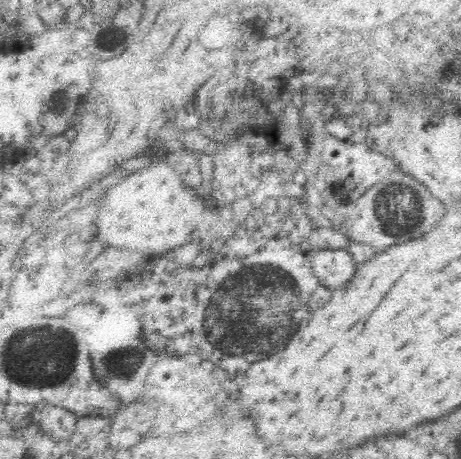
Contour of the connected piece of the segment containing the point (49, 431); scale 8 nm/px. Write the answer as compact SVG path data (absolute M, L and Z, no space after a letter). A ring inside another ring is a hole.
M38 402L30 407L29 421L36 425L43 435L56 442L66 442L73 433L77 419L50 402Z

